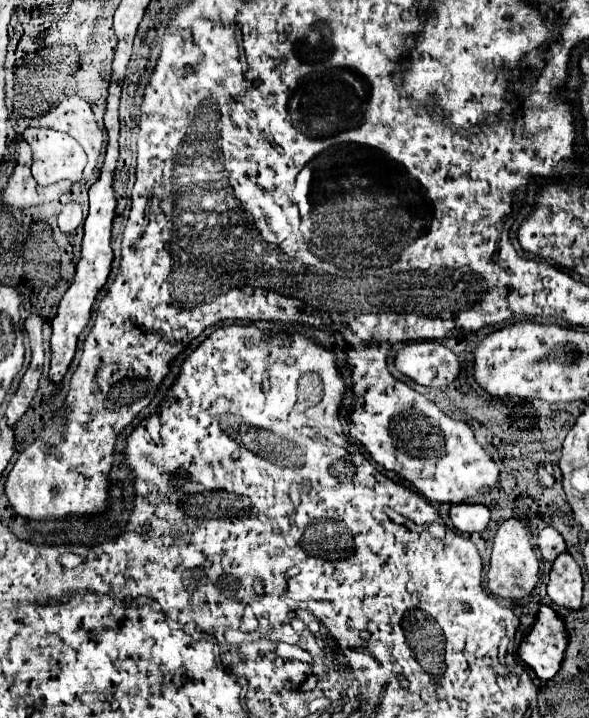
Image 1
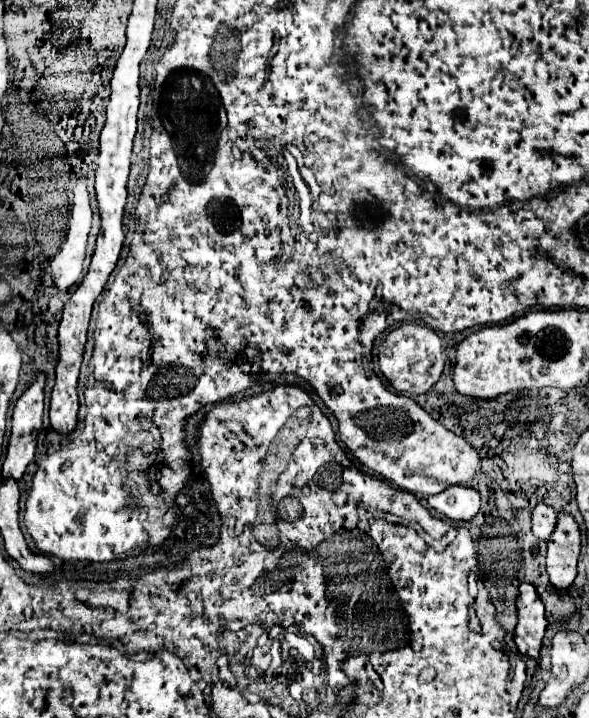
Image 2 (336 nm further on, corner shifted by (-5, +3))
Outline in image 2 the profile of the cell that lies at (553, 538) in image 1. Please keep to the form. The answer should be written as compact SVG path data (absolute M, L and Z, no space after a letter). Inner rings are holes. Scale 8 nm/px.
M538 504L532 514L534 536L540 540L548 540L548 536L552 536L552 528L556 528L556 512L546 504Z

